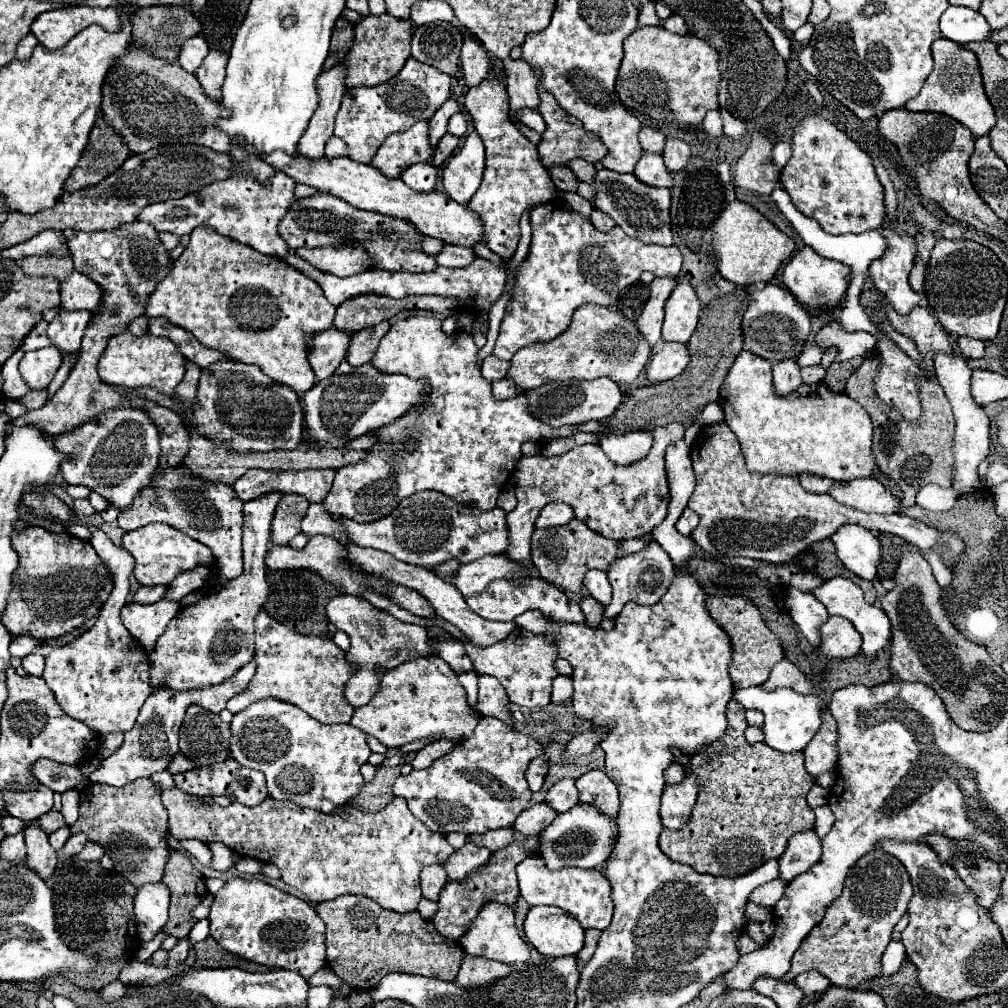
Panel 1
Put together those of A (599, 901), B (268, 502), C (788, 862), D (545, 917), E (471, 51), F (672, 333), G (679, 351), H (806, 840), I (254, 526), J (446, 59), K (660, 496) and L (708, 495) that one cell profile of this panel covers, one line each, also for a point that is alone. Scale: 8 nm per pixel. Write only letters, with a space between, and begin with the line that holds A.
A
B I
C H
D
E
F
G
J
K
L

